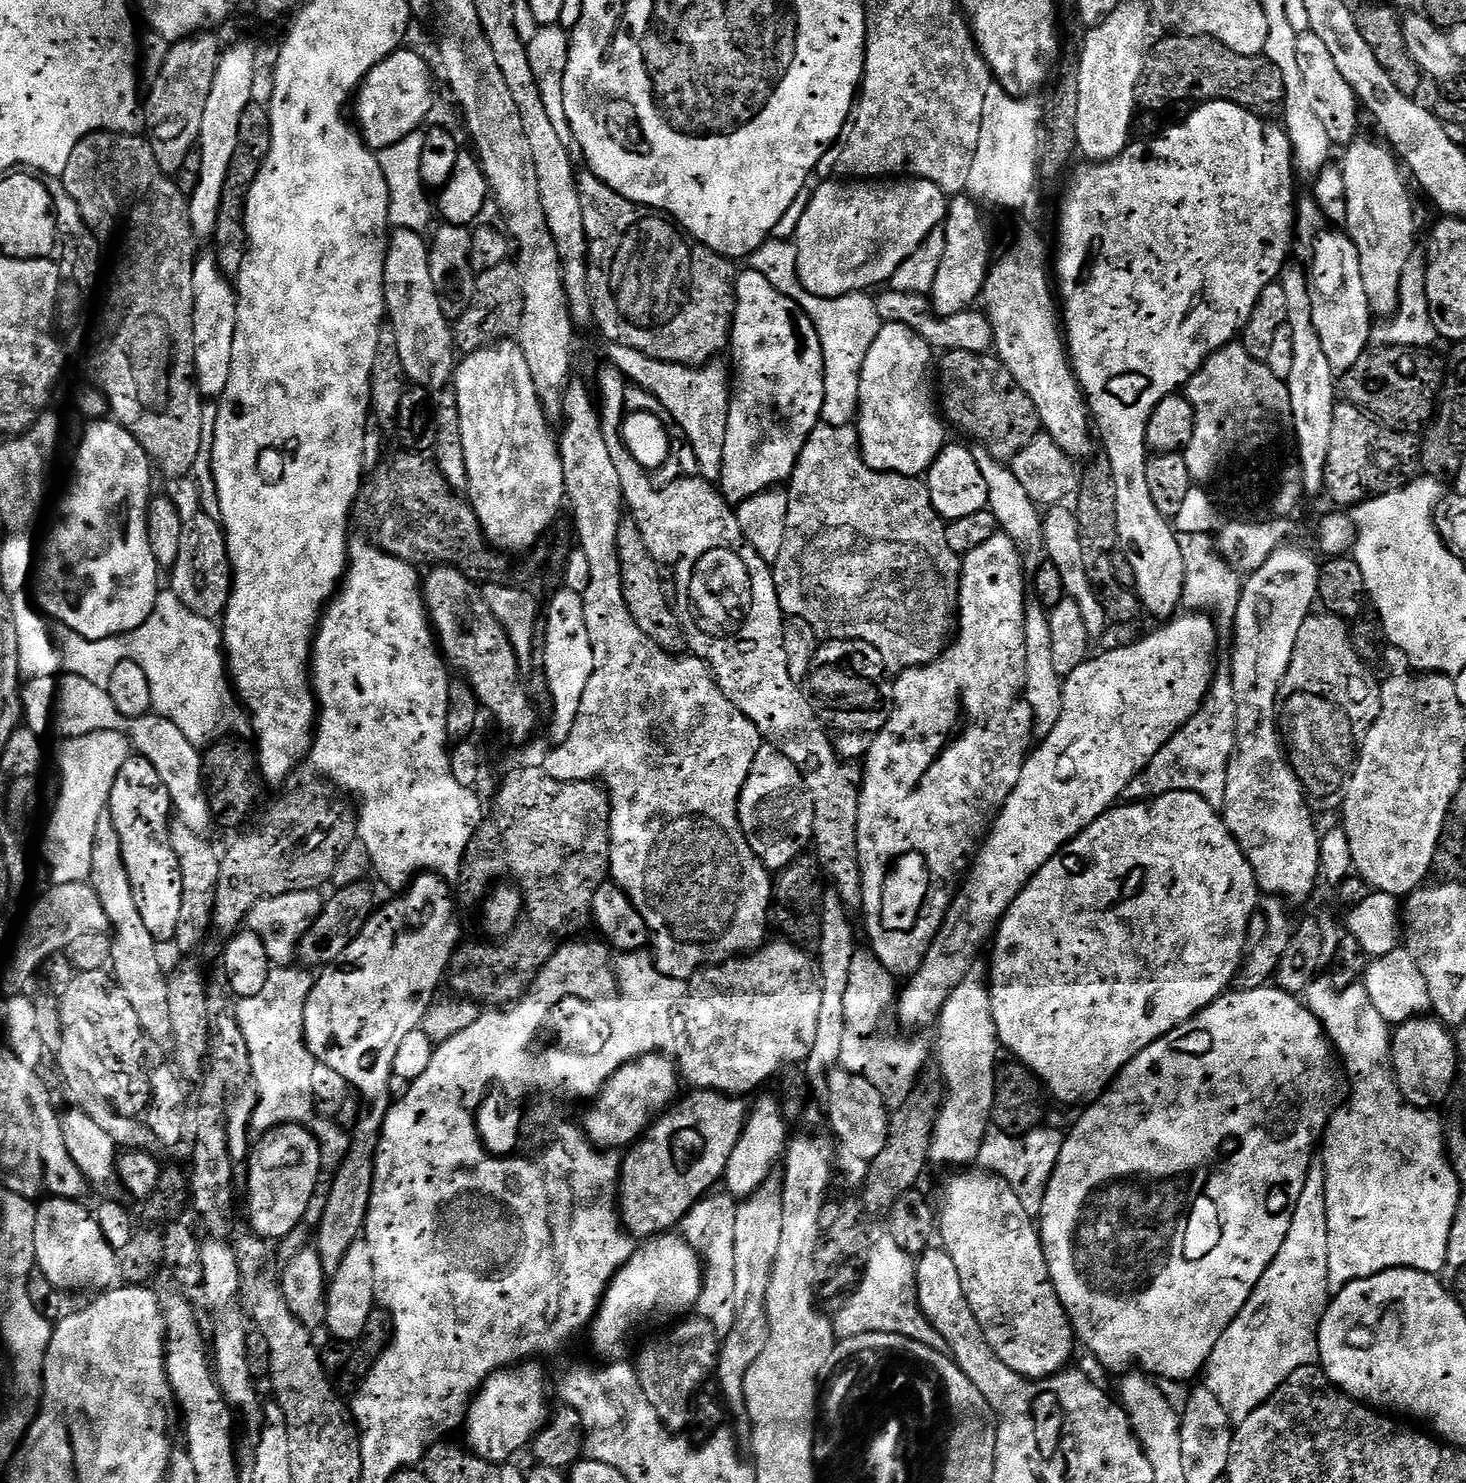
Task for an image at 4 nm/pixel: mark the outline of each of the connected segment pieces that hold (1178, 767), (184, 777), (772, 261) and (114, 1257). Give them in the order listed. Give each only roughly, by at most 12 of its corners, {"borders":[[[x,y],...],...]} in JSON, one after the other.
{"borders":[[[1217,671],[1194,718],[1123,799],[1193,792],[1223,809],[1236,749],[1232,673]],[[81,676],[23,685],[27,731],[64,740],[128,737],[179,823],[213,827],[201,749],[166,718],[127,720]],[[812,188],[747,257],[806,313],[824,359],[821,421],[860,410],[862,362],[881,321],[868,292],[829,300],[802,286],[792,239]],[[48,1198],[36,1268],[61,1293],[117,1287],[122,1260],[95,1215]]]}

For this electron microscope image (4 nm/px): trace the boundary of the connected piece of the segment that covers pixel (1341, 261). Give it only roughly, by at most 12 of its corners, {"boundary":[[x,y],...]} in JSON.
{"boundary":[[1301,199],[1295,231],[1312,240],[1314,330],[1332,371],[1369,351],[1374,317],[1354,242],[1320,232]]}

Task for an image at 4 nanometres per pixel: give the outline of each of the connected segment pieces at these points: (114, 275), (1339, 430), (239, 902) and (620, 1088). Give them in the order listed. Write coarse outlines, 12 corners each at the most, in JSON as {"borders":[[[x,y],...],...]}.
{"borders":[[[140,134],[74,146],[64,191],[108,271],[87,379],[191,477],[189,197]],[[1337,403],[1324,471],[1333,505],[1398,492],[1415,435]],[[327,782],[288,792],[220,858],[213,929],[315,892],[357,840]],[[668,1054],[631,1060],[582,1119],[601,1150],[627,1149],[672,1107]]]}

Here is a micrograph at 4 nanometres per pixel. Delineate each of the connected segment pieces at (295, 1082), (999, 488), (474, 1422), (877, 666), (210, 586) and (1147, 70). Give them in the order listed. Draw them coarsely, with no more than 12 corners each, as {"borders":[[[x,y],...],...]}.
{"borders":[[[273,967],[237,1003],[260,1100],[251,1131],[300,1124],[335,1170],[350,1136],[314,1106],[304,1015],[316,976]],[[972,453],[988,508],[1032,570],[1042,563],[1044,521],[1007,463]],[[539,1363],[493,1372],[468,1407],[472,1455],[500,1466],[550,1419]],[[817,647],[806,691],[841,757],[863,758],[892,713],[882,654]],[[217,517],[185,519],[171,595],[207,620],[232,593]],[[1218,38],[1151,45],[1136,103],[1225,100],[1256,116],[1284,111],[1284,83],[1261,54]]]}

